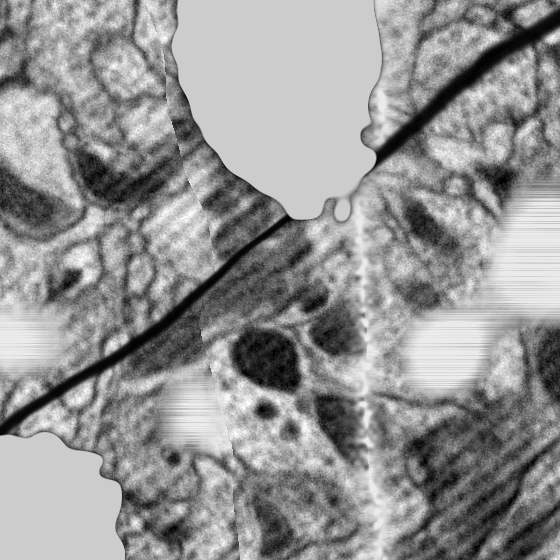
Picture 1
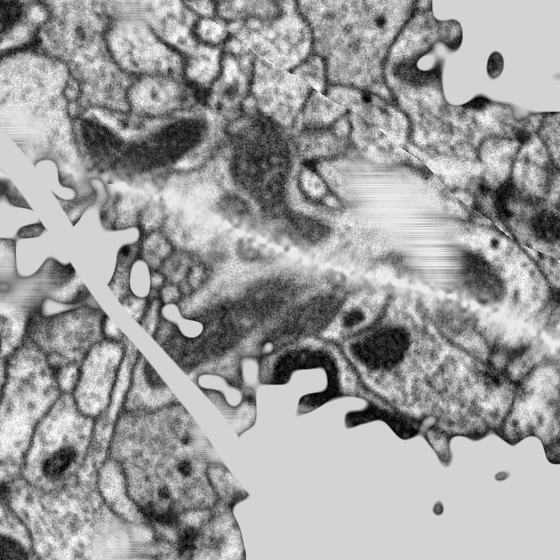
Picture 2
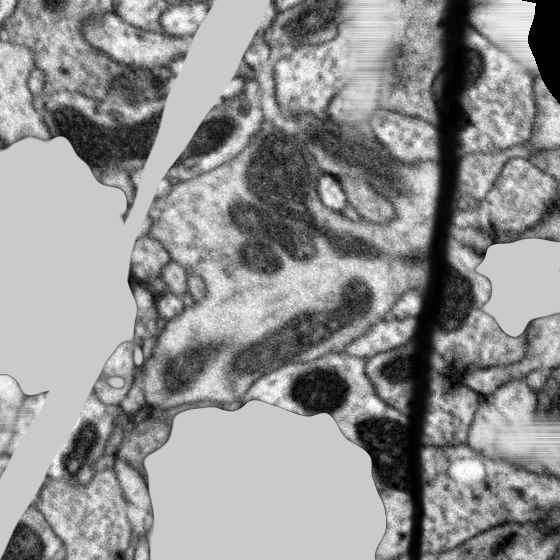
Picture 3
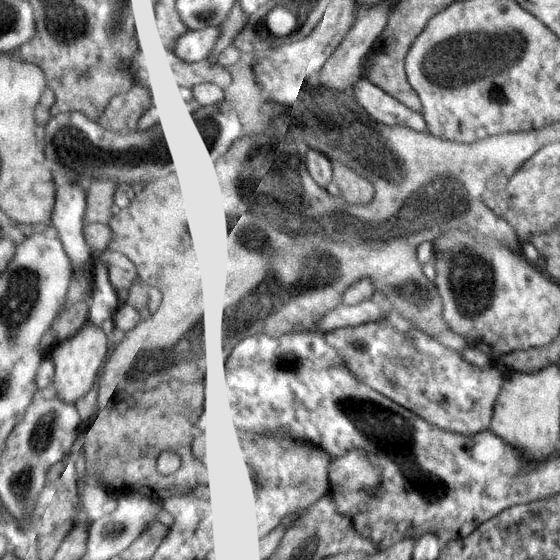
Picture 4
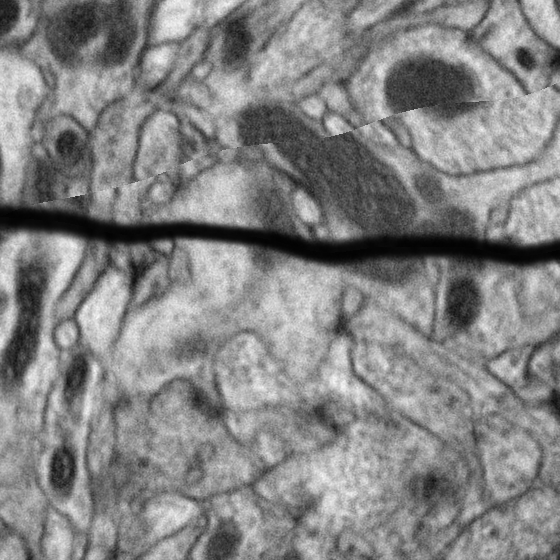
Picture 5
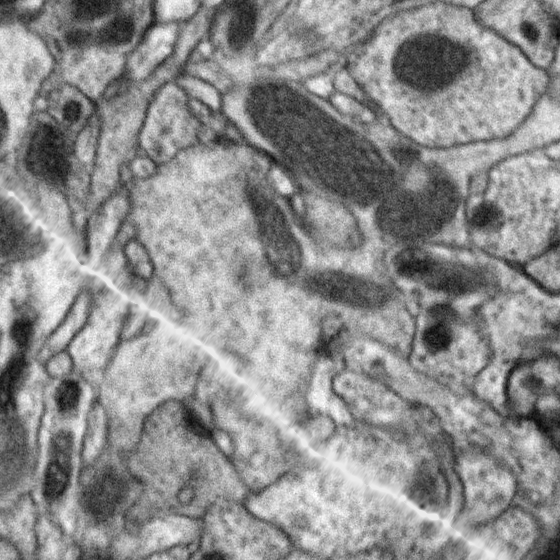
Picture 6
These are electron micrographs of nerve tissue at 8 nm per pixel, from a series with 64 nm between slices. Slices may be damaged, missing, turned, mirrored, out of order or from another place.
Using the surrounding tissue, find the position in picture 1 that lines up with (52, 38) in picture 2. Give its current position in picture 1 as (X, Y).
(44, 68)

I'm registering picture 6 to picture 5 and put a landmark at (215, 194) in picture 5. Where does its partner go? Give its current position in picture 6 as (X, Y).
(194, 172)

